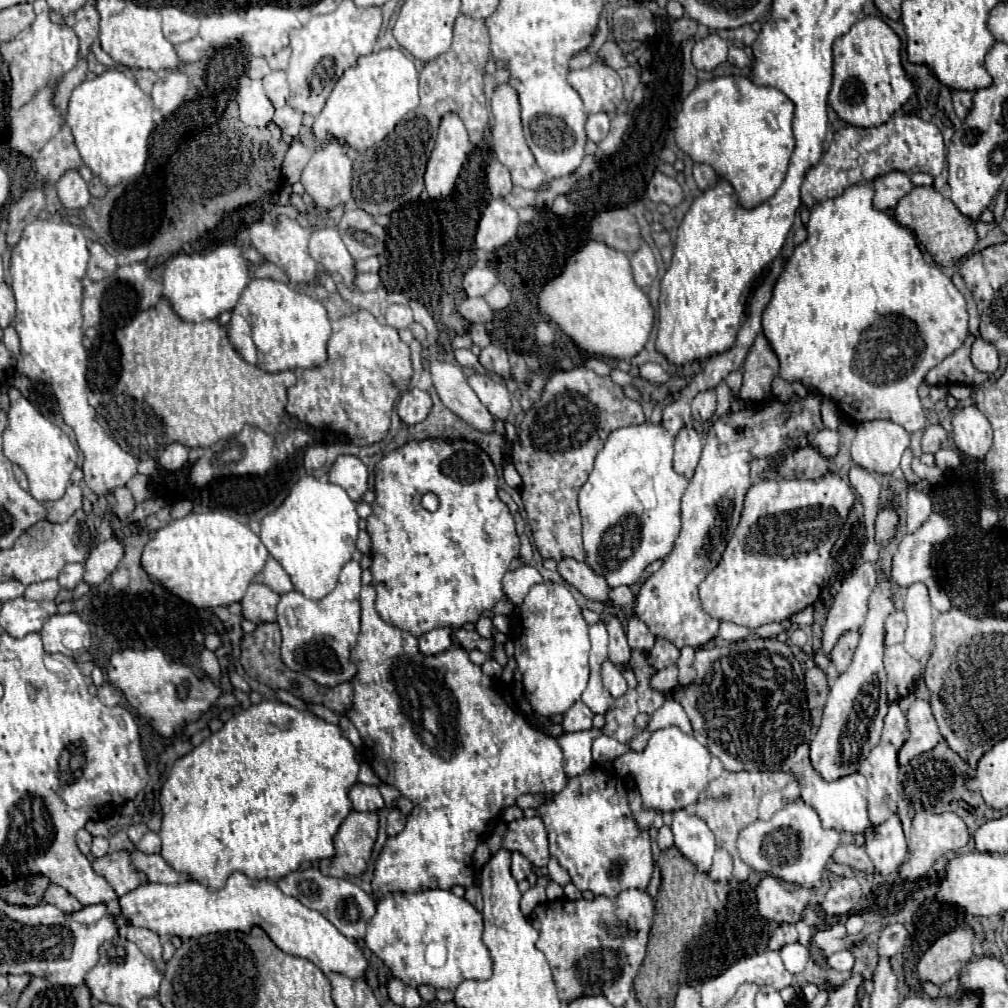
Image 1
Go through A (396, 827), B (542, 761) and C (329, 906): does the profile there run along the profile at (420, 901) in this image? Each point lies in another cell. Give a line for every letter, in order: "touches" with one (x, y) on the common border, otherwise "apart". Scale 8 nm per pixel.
A: apart
B: touches (412, 892)
C: touches (368, 920)

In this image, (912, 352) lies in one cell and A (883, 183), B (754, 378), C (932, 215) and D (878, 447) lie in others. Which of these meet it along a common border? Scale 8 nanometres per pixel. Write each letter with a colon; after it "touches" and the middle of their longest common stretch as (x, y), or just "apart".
A: touches (873, 200)
B: touches (774, 351)
C: touches (911, 231)
D: touches (888, 420)

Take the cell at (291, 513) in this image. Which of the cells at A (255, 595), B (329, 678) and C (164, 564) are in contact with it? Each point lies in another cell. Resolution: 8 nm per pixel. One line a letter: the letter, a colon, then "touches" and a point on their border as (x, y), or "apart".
A: apart
B: touches (329, 592)
C: touches (260, 537)

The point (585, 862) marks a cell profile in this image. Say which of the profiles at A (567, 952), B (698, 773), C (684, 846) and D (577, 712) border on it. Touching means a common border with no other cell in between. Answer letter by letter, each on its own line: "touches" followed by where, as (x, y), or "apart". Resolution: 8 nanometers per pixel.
A: touches (620, 893)
B: touches (617, 773)
C: apart
D: apart

